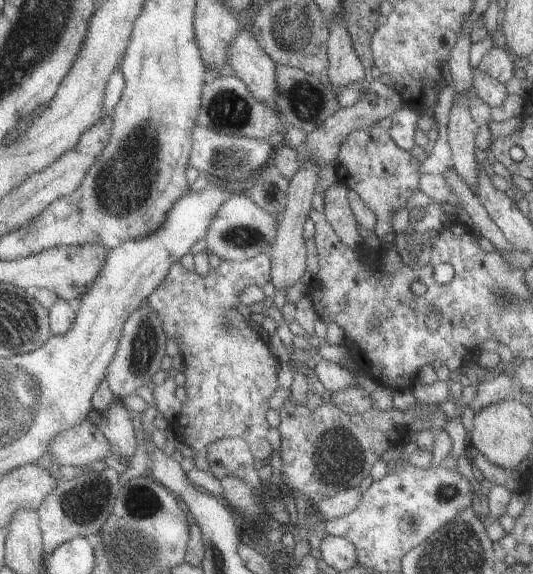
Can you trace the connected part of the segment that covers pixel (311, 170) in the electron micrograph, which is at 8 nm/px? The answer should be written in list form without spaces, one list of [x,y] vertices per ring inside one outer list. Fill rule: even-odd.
[[[306,161],[300,166],[289,184],[295,184],[295,198],[286,200],[285,209],[276,214],[276,232],[267,251],[271,260],[270,282],[277,290],[287,289],[299,281],[306,281],[306,240],[303,238],[303,226],[312,210],[312,199],[316,194],[316,182],[319,178],[319,166],[314,161]]]

